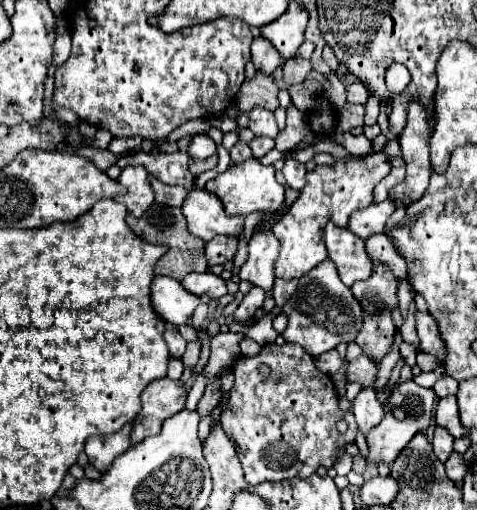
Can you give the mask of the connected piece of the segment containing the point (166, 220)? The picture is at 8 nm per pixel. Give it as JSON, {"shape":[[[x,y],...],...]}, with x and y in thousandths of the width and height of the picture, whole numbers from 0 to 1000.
{"shape":[[[321,398],[312,406],[312,414],[296,429],[287,429],[279,422],[266,422],[266,441],[279,449],[283,461],[291,461],[296,469],[304,469],[308,476],[329,476],[329,480],[350,480],[354,484],[354,492],[329,512],[325,539],[354,539],[354,543],[379,551],[388,539],[396,539],[405,531],[413,531],[413,535],[417,531],[434,531],[434,516],[430,516],[430,500],[426,500],[430,476],[421,469],[405,465],[392,453],[388,425],[384,425],[379,410]]]}

